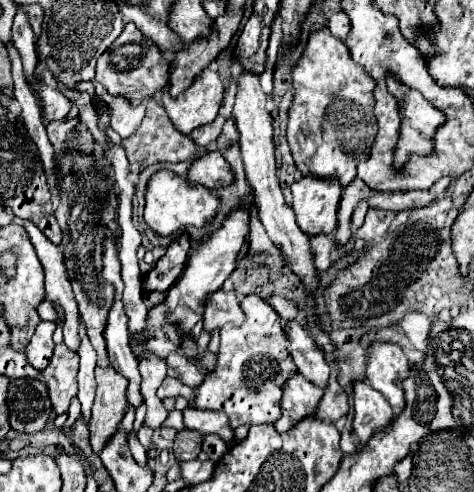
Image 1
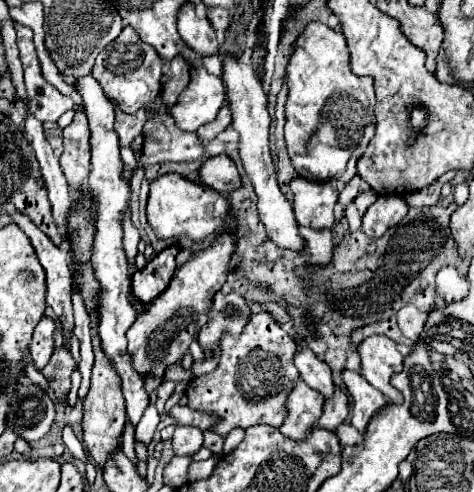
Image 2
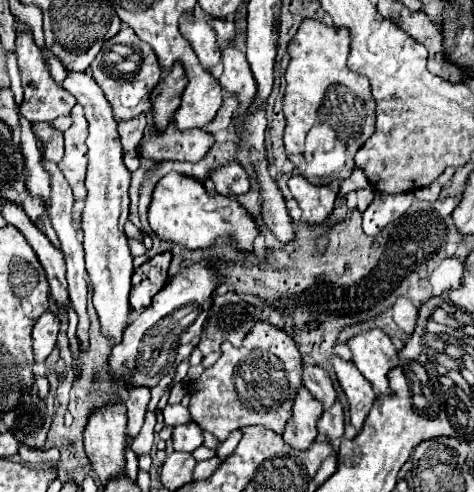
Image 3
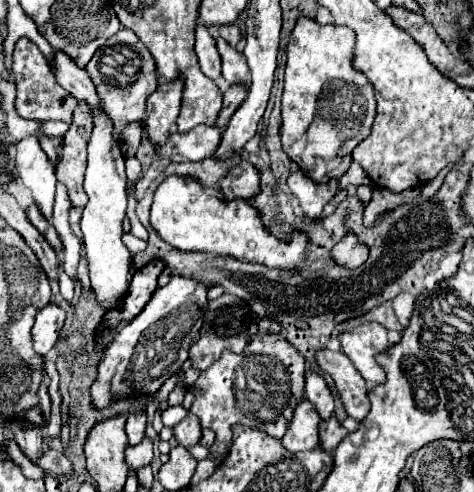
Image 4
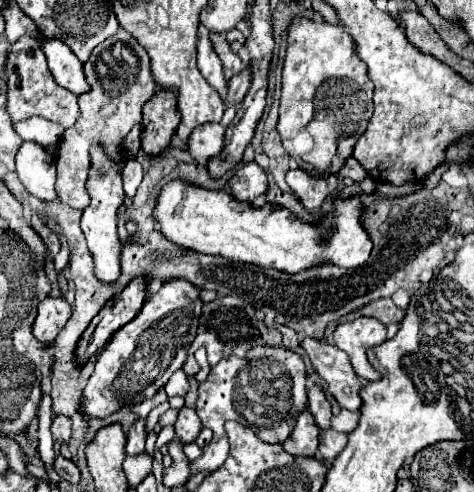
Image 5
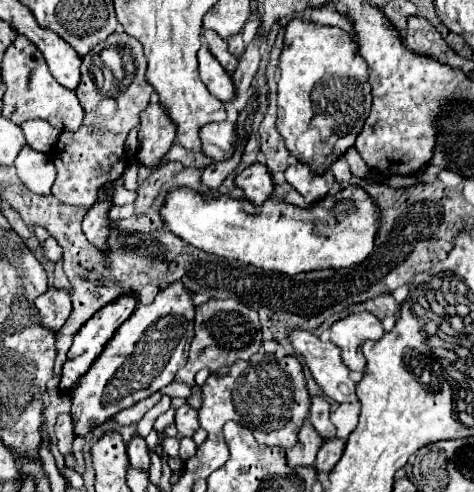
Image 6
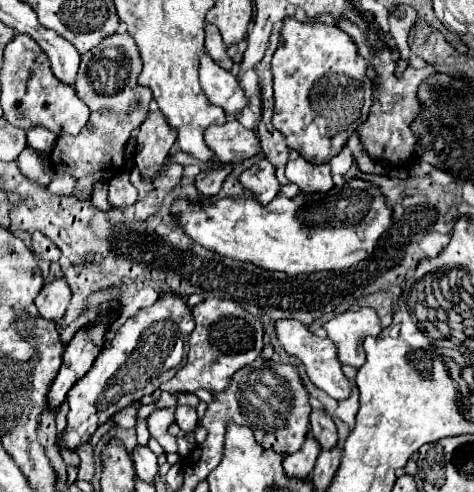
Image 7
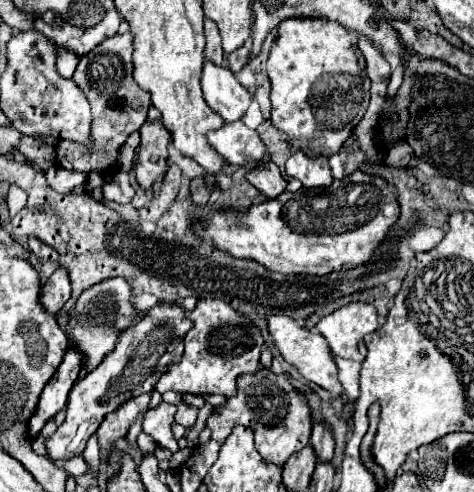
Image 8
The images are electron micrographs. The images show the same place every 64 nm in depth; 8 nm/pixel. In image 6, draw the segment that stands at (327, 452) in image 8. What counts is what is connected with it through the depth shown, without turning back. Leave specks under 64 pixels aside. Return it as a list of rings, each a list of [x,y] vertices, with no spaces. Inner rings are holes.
[[[312,398],[312,408],[310,408],[310,424],[314,430],[320,434],[322,440],[332,440],[336,438],[336,426],[330,422],[330,412],[328,412],[328,402],[324,398]]]

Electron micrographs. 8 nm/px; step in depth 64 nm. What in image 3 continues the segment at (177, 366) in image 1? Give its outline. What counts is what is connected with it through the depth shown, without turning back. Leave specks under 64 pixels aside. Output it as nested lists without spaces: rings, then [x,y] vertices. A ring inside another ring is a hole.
[[[168,374],[168,376],[164,376],[154,388],[150,389],[151,400],[147,406],[148,411],[156,410],[157,404],[161,399],[162,395],[164,394],[166,387],[168,386],[168,384],[170,384],[170,382],[172,382],[173,379],[174,374],[171,375]]]

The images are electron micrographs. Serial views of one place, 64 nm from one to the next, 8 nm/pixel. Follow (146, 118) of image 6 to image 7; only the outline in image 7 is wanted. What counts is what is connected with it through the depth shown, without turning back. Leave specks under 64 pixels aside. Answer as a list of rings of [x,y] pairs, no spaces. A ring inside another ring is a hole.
[[[150,112],[144,124],[140,126],[136,140],[138,140],[138,146],[136,146],[134,162],[140,164],[138,170],[142,178],[152,180],[166,162],[168,150],[176,140],[176,130],[168,128],[160,112]]]

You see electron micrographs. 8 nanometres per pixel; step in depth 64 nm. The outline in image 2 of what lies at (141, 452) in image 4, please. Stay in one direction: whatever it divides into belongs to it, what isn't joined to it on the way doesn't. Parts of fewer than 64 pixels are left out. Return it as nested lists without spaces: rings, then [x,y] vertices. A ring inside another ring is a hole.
[[[148,406],[144,416],[142,416],[142,420],[140,420],[140,424],[136,426],[136,440],[140,444],[144,444],[144,446],[150,446],[152,434],[154,434],[158,422],[160,422],[160,414],[156,412],[154,406]]]

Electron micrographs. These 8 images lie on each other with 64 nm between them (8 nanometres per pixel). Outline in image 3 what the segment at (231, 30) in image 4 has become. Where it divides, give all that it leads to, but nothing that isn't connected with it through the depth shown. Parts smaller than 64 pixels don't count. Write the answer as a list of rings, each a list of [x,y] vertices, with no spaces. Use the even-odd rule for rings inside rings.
[[[217,18],[214,21],[214,30],[218,36],[224,38],[227,41],[232,41],[235,36],[234,22],[227,18]]]

